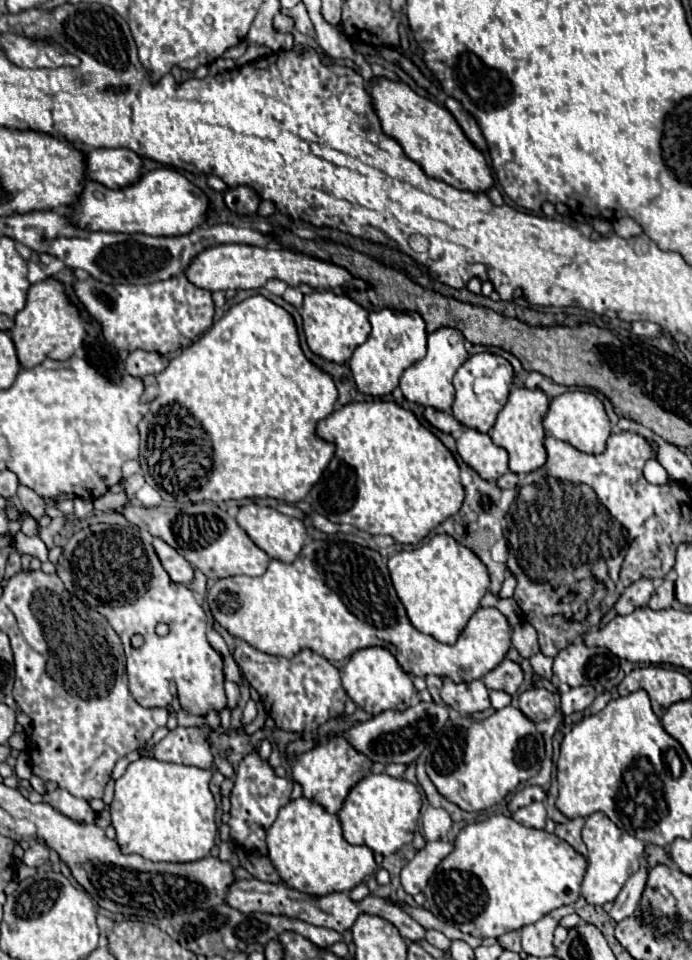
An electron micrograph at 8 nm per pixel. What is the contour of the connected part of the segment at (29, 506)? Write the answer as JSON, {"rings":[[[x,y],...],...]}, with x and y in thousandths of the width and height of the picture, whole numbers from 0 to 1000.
{"rings":[[[30,504],[25,508],[25,519],[27,519],[33,531],[39,531],[51,542],[56,542],[65,535],[65,521],[56,515],[51,515],[45,508]]]}

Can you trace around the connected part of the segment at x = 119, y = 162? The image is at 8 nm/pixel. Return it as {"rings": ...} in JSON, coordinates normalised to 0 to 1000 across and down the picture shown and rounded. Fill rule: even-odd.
{"rings":[[[186,154],[129,156],[123,167],[129,185],[152,192],[155,196],[181,196],[181,192],[192,192],[207,177],[207,165]]]}

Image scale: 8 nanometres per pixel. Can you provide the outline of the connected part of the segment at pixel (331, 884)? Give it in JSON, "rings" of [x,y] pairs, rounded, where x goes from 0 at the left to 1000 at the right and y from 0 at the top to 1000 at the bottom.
{"rings":[[[441,829],[421,833],[403,844],[400,854],[386,865],[386,883],[406,917],[449,933],[507,927],[545,906],[539,888],[530,881],[510,881],[496,873],[490,850],[470,846],[464,838]]]}

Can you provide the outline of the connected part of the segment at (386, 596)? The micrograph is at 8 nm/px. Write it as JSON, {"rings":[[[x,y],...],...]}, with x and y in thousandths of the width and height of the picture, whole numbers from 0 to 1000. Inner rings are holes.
{"rings":[[[475,560],[475,563],[452,563],[438,569],[438,581],[432,579],[421,588],[406,583],[392,583],[386,596],[380,600],[331,600],[314,604],[299,615],[299,631],[308,644],[340,665],[354,667],[360,673],[397,681],[423,685],[429,677],[447,675],[475,690],[501,688],[513,677],[533,675],[533,673],[556,673],[568,677],[577,692],[603,704],[649,704],[655,710],[681,710],[698,706],[710,700],[738,675],[738,654],[733,644],[718,633],[692,633],[672,656],[666,658],[663,667],[655,673],[637,671],[629,665],[605,658],[588,644],[588,638],[571,619],[571,613],[562,602],[559,588],[553,585],[551,577],[519,567],[501,565],[496,560]]]}

